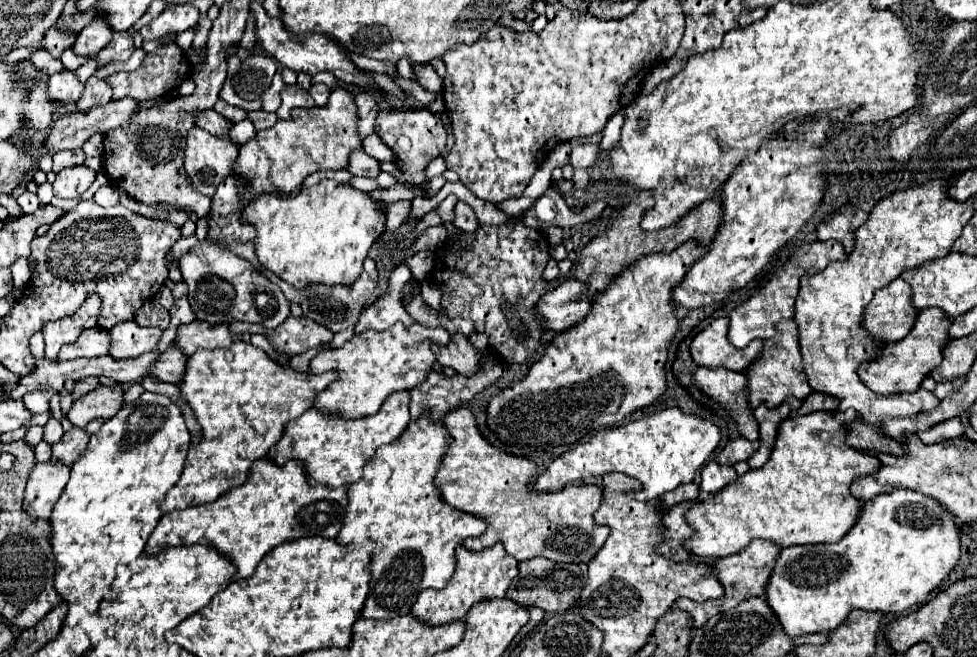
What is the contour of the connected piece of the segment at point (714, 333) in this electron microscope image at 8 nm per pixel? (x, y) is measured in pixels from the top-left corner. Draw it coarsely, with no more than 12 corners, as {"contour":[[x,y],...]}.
{"contour":[[730,319],[700,331],[692,359],[702,367],[746,371],[762,355],[762,339],[738,349]]}

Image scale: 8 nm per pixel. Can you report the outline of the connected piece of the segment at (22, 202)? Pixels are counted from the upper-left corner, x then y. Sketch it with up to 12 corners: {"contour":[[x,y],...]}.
{"contour":[[22,193],[18,205],[24,213],[34,213],[40,201],[34,193]]}

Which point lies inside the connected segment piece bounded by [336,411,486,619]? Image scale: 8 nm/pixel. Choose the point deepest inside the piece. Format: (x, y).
(396, 504)

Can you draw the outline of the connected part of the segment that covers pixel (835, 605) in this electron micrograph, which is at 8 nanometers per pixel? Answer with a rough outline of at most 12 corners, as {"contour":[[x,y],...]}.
{"contour":[[922,493],[870,499],[838,543],[782,549],[790,637],[900,613],[954,571],[960,527]]}

